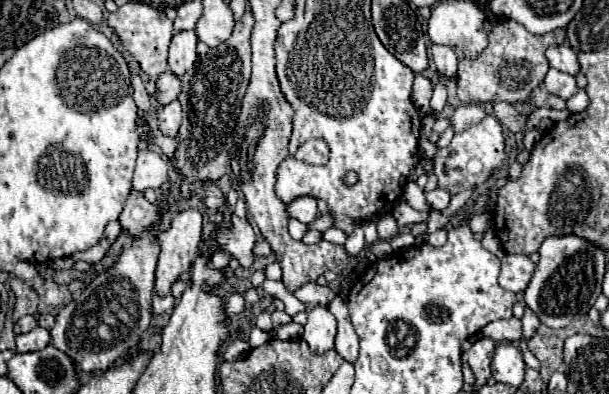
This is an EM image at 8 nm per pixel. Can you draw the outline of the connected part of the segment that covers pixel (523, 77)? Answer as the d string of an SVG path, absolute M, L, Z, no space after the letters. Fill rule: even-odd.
M497 19L493 25L493 31L489 35L489 43L475 59L461 59L459 61L459 73L457 73L457 97L463 103L493 103L493 101L505 101L505 103L529 103L531 91L541 85L545 79L545 73L549 71L549 63L545 57L547 47L565 43L565 29L555 29L545 35L533 35L523 25L519 25L513 19Z

